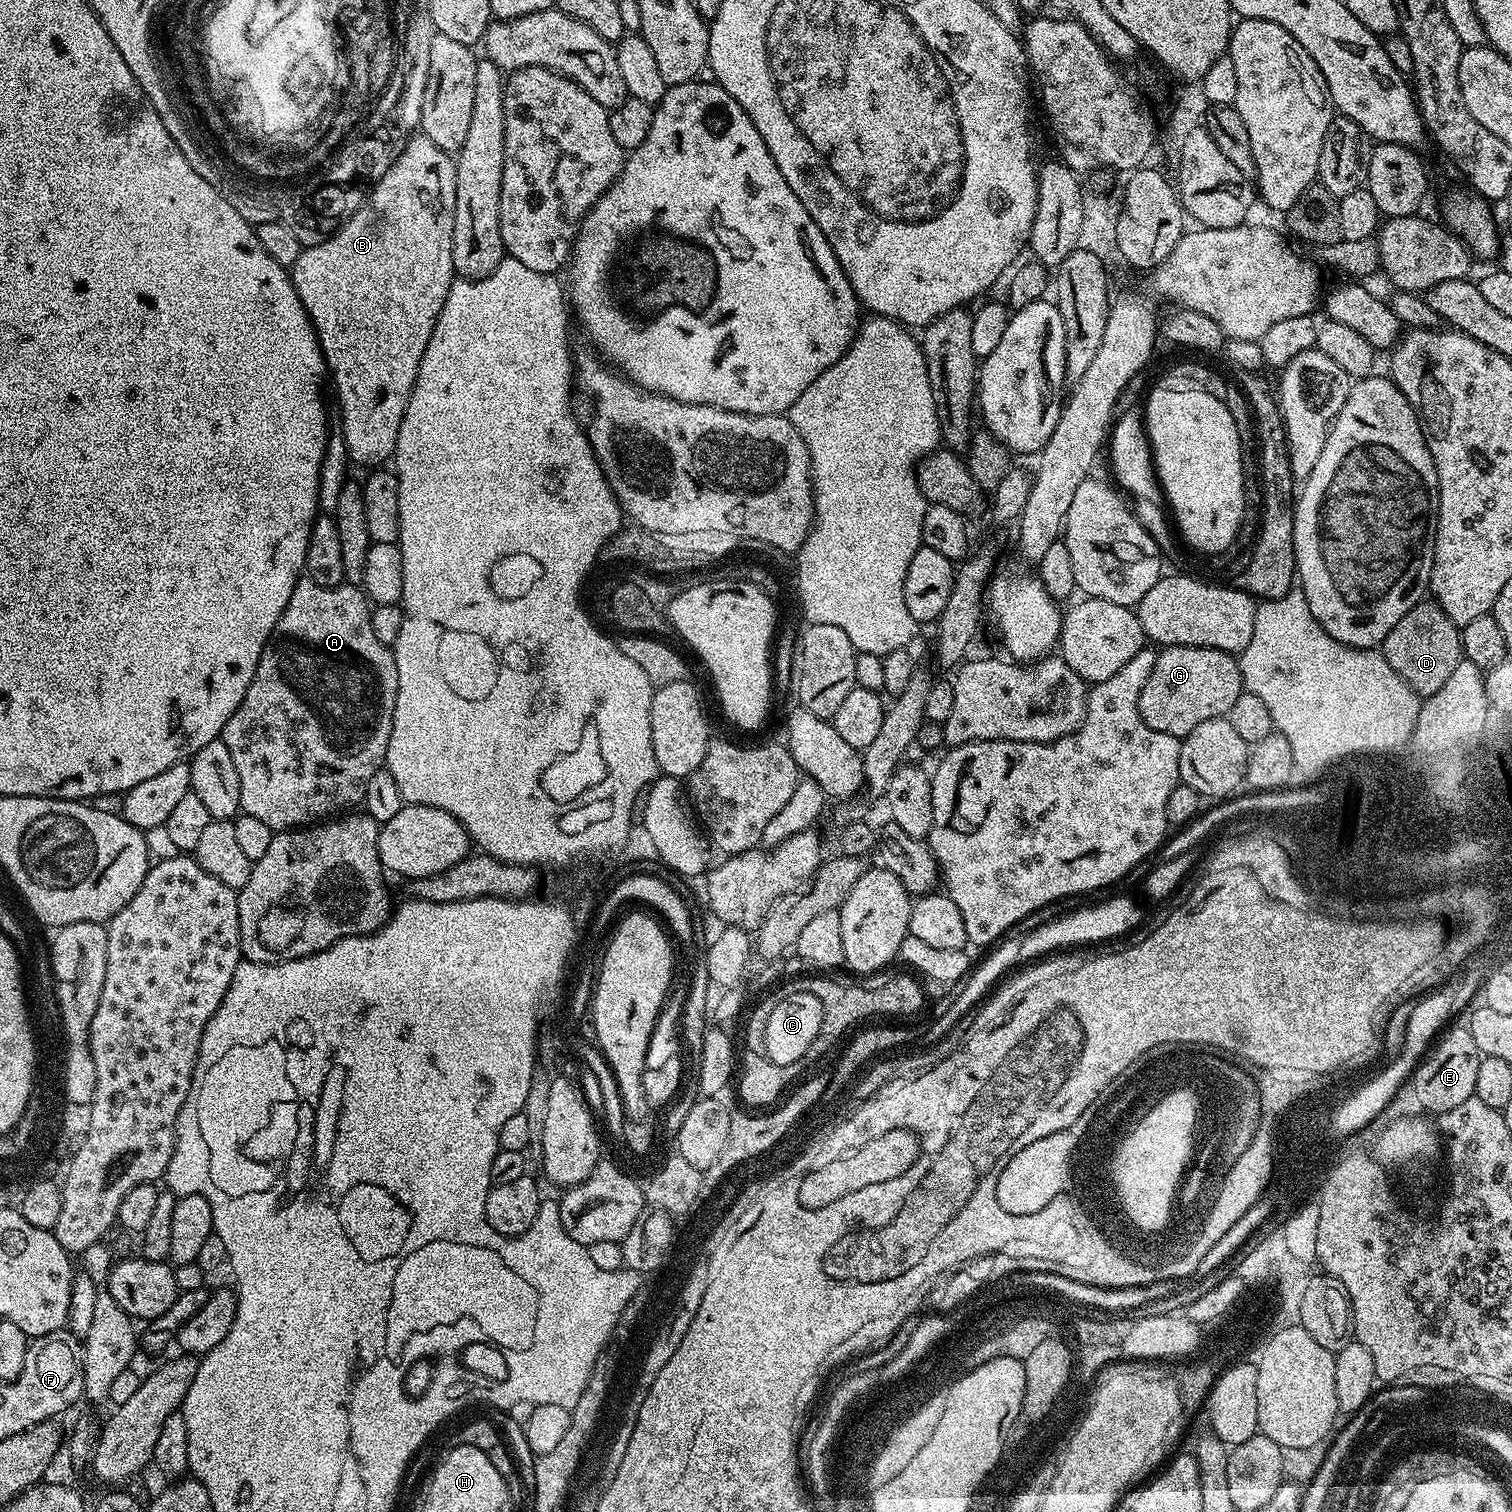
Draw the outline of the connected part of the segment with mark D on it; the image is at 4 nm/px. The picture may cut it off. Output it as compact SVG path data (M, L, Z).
M1434 602L1415 604L1390 630L1382 645L1386 662L1414 689L1417 697L1427 698L1446 686L1446 678L1462 659L1464 651L1460 641L1460 628Z

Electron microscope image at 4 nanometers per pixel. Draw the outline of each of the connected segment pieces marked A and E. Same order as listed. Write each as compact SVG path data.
M301 578L294 586L294 594L290 594L290 602L278 618L276 629L272 637L262 650L262 658L254 670L254 678L246 690L246 698L230 714L230 722L226 722L222 737L226 750L230 750L230 759L234 761L234 770L238 770L238 786L240 787L240 812L245 816L259 818L274 830L299 830L305 826L315 825L317 822L327 821L337 814L361 803L364 791L374 778L374 774L381 771L388 755L388 743L394 722L394 706L398 694L398 666L393 649L387 644L378 642L372 625L372 608L363 587L342 583L337 588L318 586L318 582Z
M1449 1027L1435 1041L1434 1047L1420 1062L1410 1080L1410 1089L1416 1100L1428 1112L1439 1114L1446 1110L1454 1110L1454 1106L1462 1106L1471 1096L1475 1096L1474 1081L1478 1078L1478 1062L1480 1051L1474 1046L1474 1038L1467 1027Z

